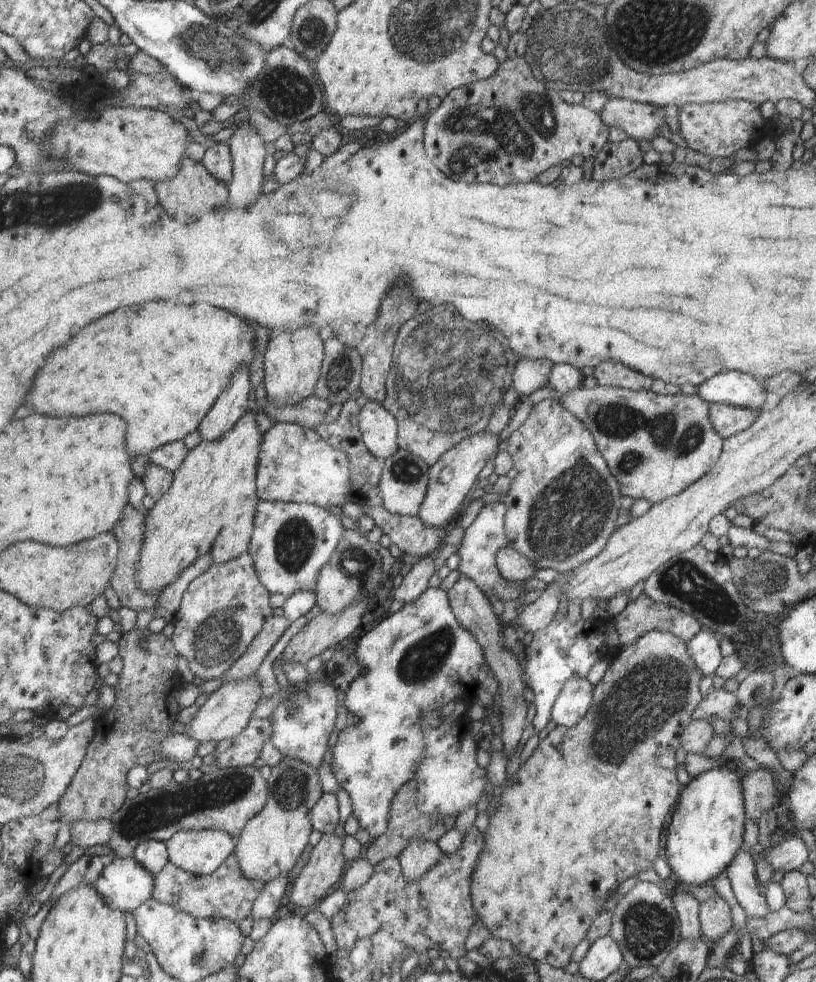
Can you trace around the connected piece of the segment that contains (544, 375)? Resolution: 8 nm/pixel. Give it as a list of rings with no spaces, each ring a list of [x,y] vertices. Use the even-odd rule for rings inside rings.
[[[546,359],[537,361],[518,360],[511,376],[512,387],[515,388],[518,396],[525,399],[536,390],[547,386],[548,377],[553,366],[554,364]]]

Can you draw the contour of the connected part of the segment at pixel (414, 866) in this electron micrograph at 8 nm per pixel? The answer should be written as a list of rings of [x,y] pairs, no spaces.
[[[412,839],[411,843],[397,856],[401,871],[410,882],[419,879],[438,859],[442,851],[436,843],[422,839]]]

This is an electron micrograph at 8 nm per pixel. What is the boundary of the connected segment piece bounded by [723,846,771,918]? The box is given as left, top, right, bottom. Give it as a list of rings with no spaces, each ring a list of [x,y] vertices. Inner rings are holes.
[[[745,846],[740,847],[730,864],[723,870],[730,881],[734,896],[748,917],[762,918],[771,910],[756,876],[755,863]]]

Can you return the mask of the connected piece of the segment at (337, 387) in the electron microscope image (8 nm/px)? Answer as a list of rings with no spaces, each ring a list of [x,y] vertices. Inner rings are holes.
[[[334,336],[324,339],[324,358],[320,378],[313,392],[318,398],[327,400],[331,406],[336,402],[346,402],[350,395],[359,389],[361,381],[362,359],[360,353],[351,346],[346,346]]]

